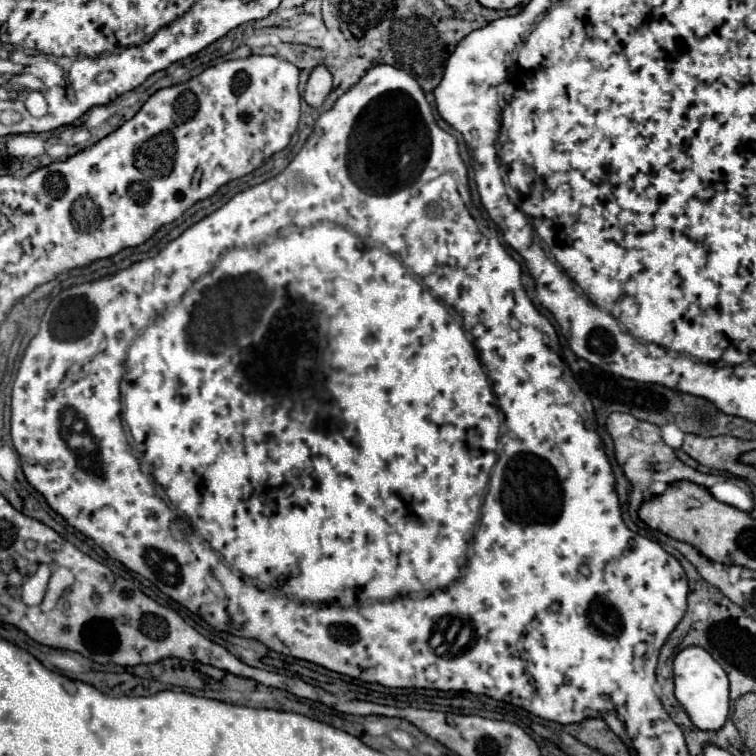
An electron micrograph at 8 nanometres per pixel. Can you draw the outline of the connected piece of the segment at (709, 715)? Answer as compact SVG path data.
M685 647L673 661L675 697L685 707L697 729L719 729L729 717L729 679L723 667L703 647Z

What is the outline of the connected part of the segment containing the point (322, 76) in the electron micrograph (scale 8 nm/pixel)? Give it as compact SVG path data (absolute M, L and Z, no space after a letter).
M325 65L315 67L309 75L307 85L305 85L305 93L303 93L305 101L311 107L319 107L331 91L331 81L333 81L333 75L329 73L329 69Z

